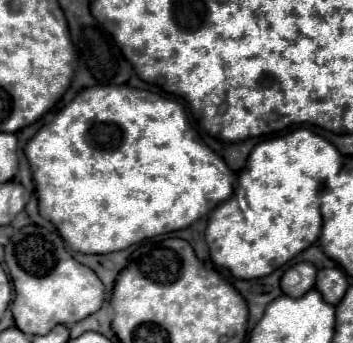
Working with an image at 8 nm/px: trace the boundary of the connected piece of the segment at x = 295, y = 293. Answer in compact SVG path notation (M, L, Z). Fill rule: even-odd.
M297 263L283 273L281 289L289 297L301 297L309 289L313 289L315 277L317 277L317 269L311 263Z

